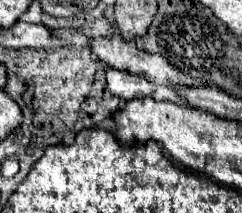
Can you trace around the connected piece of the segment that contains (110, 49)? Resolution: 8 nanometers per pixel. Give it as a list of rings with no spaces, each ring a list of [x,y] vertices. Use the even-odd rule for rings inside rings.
[[[120,36],[94,38],[90,42],[90,52],[96,54],[104,64],[118,70],[128,70],[132,74],[140,74],[154,84],[200,84],[198,80],[192,80],[182,72],[174,70],[162,56],[140,50],[134,40],[124,40]]]

